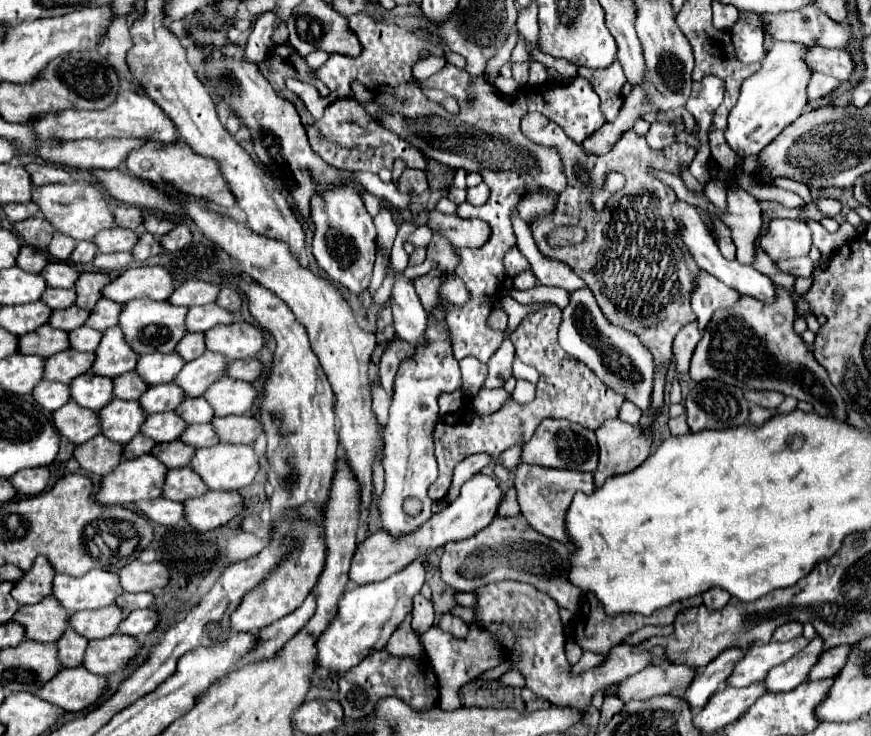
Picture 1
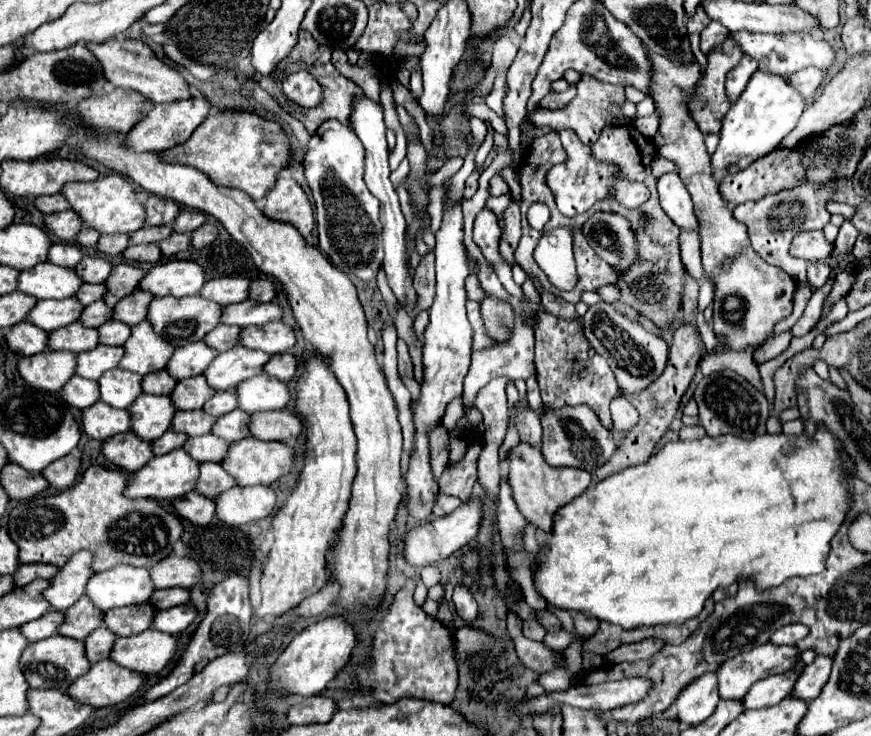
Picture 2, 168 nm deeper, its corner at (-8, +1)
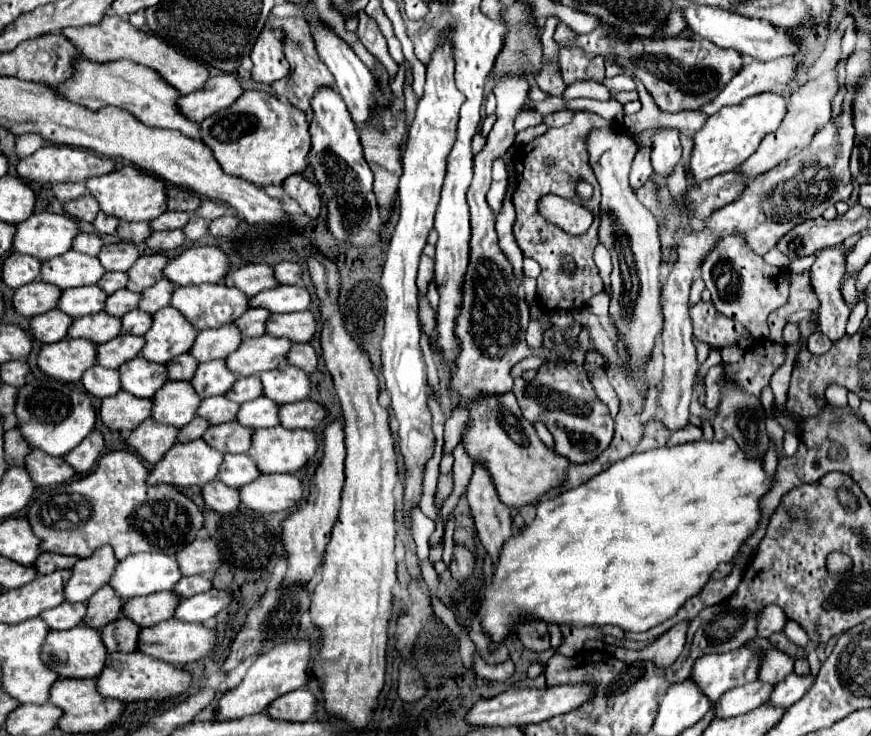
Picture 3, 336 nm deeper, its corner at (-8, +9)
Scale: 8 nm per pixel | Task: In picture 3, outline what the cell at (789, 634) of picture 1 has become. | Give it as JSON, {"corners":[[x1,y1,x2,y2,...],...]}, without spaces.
{"corners":[[766,605,766,607,760,611,760,617,756,619,758,637,768,639,774,631,782,631,782,629,784,629,784,623,786,623,784,611,782,611,780,607,776,607,776,605]]}

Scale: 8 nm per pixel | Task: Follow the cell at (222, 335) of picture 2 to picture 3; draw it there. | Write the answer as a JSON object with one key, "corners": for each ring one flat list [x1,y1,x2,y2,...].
{"corners":[[248,309,238,321,236,325,240,325,240,331,246,335,246,337,258,337,258,335,264,335,266,329,266,319,268,319,268,309]]}

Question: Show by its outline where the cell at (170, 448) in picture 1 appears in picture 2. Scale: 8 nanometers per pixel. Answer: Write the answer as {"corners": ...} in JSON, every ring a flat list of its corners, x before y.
{"corners":[[202,435,202,437,188,437,184,443,184,451,196,459,196,461,222,461,222,457,228,451,228,441,222,441,220,437,214,435]]}

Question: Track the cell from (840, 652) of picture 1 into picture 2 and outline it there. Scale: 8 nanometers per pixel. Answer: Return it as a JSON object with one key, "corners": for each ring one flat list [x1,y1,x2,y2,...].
{"corners":[[816,657,814,663,804,667,804,673,794,685,792,695,800,699,816,699,820,689,824,687,824,681,828,681,828,673,832,671,832,657]]}

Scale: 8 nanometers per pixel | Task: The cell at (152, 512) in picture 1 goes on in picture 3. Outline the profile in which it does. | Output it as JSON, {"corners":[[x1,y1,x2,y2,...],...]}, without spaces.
{"corners":[[218,479,212,481,212,483,208,483,208,485,204,485,202,493,204,493,206,507,212,509,212,511,216,511,216,513,232,513,240,505,238,489,232,489,232,487,224,485]]}

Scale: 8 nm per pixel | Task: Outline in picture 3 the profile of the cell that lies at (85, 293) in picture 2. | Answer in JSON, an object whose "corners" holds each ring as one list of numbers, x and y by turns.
{"corners":[[106,273,106,275,100,279,98,285,100,285,108,295,112,295,114,291,126,287,126,283,128,283,128,273]]}

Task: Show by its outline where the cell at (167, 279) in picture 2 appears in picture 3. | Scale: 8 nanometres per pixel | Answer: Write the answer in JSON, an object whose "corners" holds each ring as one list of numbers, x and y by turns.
{"corners":[[190,247,178,257,170,259,164,275,176,285,220,283,230,269,228,255,220,247]]}

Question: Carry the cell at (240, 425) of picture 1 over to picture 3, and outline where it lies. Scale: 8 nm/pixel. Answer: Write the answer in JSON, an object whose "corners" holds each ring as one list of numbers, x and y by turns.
{"corners":[[316,401,288,403,280,407,280,421,288,429,314,429,326,419,328,411]]}

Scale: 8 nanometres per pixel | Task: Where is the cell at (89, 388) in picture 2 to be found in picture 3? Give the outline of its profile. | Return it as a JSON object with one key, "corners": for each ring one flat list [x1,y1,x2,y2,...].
{"corners":[[96,365,94,369,88,369,82,377,82,387,94,395,94,397,108,397,108,395,116,395,120,391,120,373,116,373,116,369,104,369,100,365]]}

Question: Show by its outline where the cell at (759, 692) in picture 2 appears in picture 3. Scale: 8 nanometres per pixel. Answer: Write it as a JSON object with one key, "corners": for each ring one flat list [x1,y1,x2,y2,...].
{"corners":[[752,681,748,685,730,689,728,693,724,693,724,697,720,697,716,703,712,703,714,717,728,719,728,717,748,713,748,711,764,705,764,701,768,701,772,689,774,689,772,685,764,685,760,681]]}

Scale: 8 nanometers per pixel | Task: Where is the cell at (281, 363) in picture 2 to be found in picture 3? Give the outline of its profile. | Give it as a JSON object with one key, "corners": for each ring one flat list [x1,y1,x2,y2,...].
{"corners":[[294,343,288,353,288,361,306,373,312,373,318,367,318,353,310,343]]}

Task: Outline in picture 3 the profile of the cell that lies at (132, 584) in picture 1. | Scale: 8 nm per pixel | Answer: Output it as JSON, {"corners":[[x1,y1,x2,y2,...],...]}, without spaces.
{"corners":[[196,539,176,555,176,561,182,575,212,575,220,569,220,545,214,539]]}

